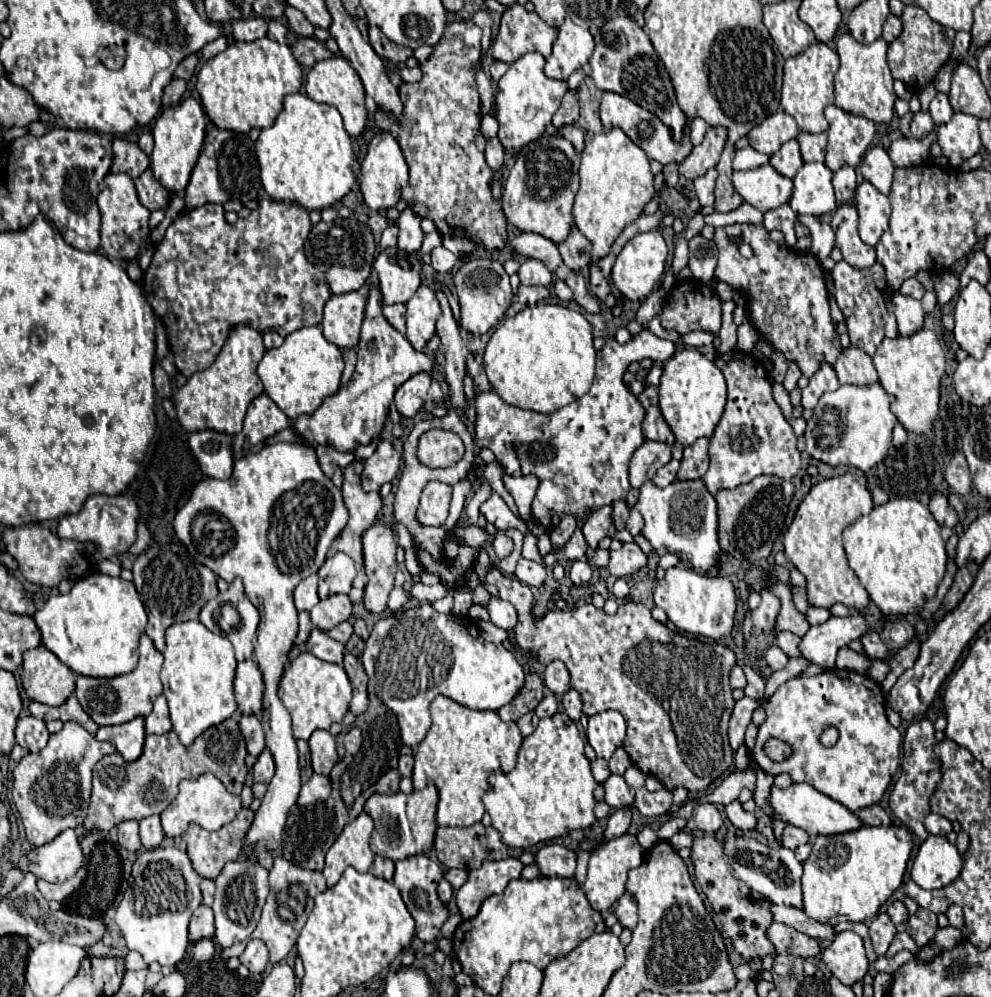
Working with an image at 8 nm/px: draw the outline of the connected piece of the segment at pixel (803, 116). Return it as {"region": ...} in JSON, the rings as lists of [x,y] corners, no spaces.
{"region":[[[814,42],[800,56],[788,58],[784,64],[784,86],[782,86],[782,110],[790,114],[800,130],[804,132],[826,132],[828,122],[824,108],[834,104],[834,74],[838,70],[838,54],[824,42]]]}

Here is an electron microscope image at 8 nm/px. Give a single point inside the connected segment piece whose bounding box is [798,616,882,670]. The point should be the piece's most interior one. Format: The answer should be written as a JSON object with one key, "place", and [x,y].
{"place":[819,645]}

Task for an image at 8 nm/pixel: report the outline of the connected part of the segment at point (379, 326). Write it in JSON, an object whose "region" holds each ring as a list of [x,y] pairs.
{"region":[[[378,286],[370,290],[366,304],[366,316],[358,342],[358,364],[350,382],[340,388],[334,396],[324,400],[324,404],[312,416],[298,416],[292,420],[292,428],[298,432],[302,444],[312,444],[312,448],[326,444],[338,452],[354,452],[362,444],[370,444],[372,438],[380,436],[386,424],[386,414],[394,392],[410,376],[418,372],[432,372],[434,362],[424,352],[412,348],[404,334],[394,330],[382,316],[382,294]]]}

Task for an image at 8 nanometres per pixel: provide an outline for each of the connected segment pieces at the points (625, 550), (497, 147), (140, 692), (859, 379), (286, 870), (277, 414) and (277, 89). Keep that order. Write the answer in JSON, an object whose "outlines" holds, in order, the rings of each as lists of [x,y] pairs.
{"outlines":[[[[628,542],[620,550],[610,550],[608,572],[614,578],[632,576],[644,566],[646,566],[646,554],[640,550],[640,546],[636,542]]],[[[490,138],[486,142],[486,164],[492,168],[492,172],[496,172],[504,162],[504,148],[500,144],[498,138]]],[[[142,634],[140,636],[140,662],[138,666],[122,676],[114,678],[90,678],[90,676],[78,676],[74,696],[78,698],[84,712],[98,724],[98,726],[110,726],[110,724],[124,724],[130,722],[136,716],[148,716],[152,712],[152,702],[156,696],[163,693],[160,682],[160,668],[162,668],[162,654],[154,648],[152,640]]],[[[856,346],[846,348],[838,356],[834,370],[838,374],[840,384],[876,384],[878,382],[878,374],[872,364],[872,358]]],[[[284,858],[274,860],[274,866],[270,868],[270,894],[262,908],[262,918],[256,926],[256,930],[252,932],[252,938],[258,938],[268,946],[272,964],[284,960],[286,954],[292,950],[292,946],[296,944],[296,938],[300,934],[300,928],[306,922],[306,918],[314,906],[314,896],[324,890],[326,890],[326,880],[324,880],[322,872],[304,870],[300,866],[290,864]]],[[[260,394],[248,406],[244,428],[234,436],[234,450],[240,452],[242,448],[250,448],[260,444],[264,438],[274,436],[276,432],[290,426],[288,416],[266,396]]],[[[260,38],[254,42],[232,42],[224,52],[216,54],[214,58],[206,60],[204,66],[198,72],[198,80],[196,80],[196,90],[202,98],[202,104],[206,108],[208,118],[224,130],[232,130],[232,132],[250,132],[252,128],[268,128],[274,124],[276,116],[282,112],[282,104],[284,98],[288,94],[294,94],[302,88],[302,68],[296,62],[296,58],[292,56],[292,50],[288,44],[278,44],[276,40],[270,38]]]]}

